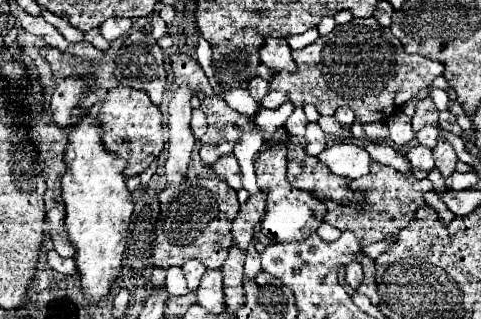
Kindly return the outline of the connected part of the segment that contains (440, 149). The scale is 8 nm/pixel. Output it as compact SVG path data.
M439 136L439 142L437 142L437 146L433 148L433 158L435 158L437 170L439 170L445 178L455 172L455 164L457 164L459 158L457 158L453 146L451 146L443 136Z

